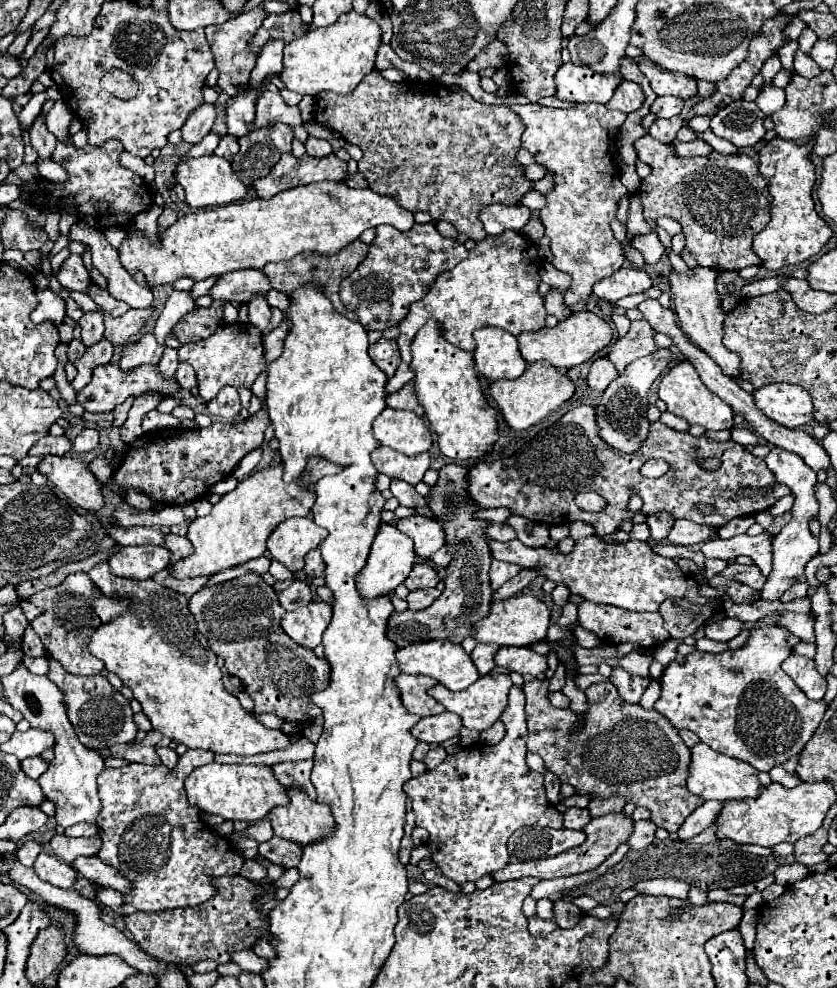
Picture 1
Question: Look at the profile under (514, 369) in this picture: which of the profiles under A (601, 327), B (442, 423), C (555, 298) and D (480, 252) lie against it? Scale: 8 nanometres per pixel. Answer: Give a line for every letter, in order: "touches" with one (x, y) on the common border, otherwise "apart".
A: touches (520, 352)
B: touches (474, 365)
C: apart
D: touches (490, 325)

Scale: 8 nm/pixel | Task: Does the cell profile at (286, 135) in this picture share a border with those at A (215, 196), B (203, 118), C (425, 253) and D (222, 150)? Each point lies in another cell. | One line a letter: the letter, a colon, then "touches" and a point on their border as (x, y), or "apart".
A: touches (236, 175)
B: apart
C: apart
D: touches (238, 150)

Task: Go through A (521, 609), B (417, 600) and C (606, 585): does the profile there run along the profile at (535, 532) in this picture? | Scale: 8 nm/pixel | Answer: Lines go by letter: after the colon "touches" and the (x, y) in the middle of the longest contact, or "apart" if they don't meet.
A: apart
B: apart
C: touches (529, 545)

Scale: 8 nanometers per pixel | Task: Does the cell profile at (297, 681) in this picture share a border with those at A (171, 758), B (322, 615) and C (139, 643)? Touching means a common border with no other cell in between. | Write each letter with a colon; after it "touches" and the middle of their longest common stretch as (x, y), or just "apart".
A: apart
B: touches (290, 638)
C: touches (198, 630)

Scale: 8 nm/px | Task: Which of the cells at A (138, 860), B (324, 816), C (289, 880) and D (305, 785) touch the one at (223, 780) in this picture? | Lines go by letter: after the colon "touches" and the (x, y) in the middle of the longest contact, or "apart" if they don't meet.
A: touches (185, 789)
B: touches (280, 805)
C: apart
D: touches (277, 779)

